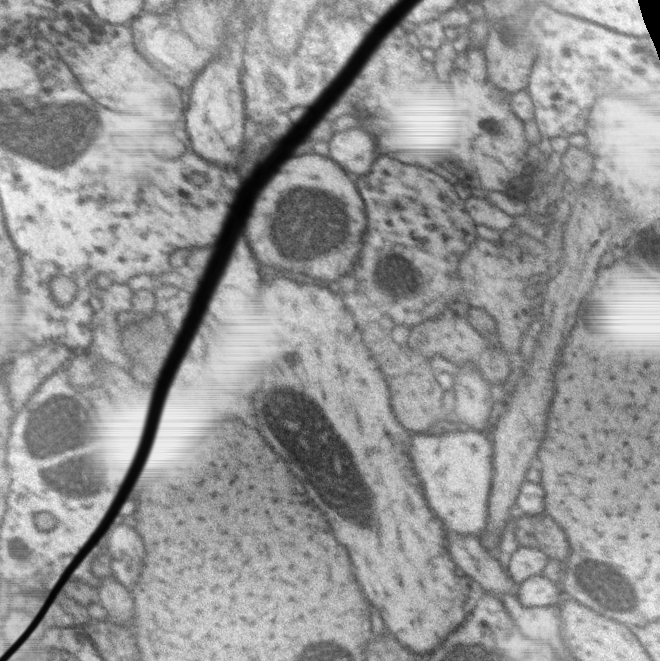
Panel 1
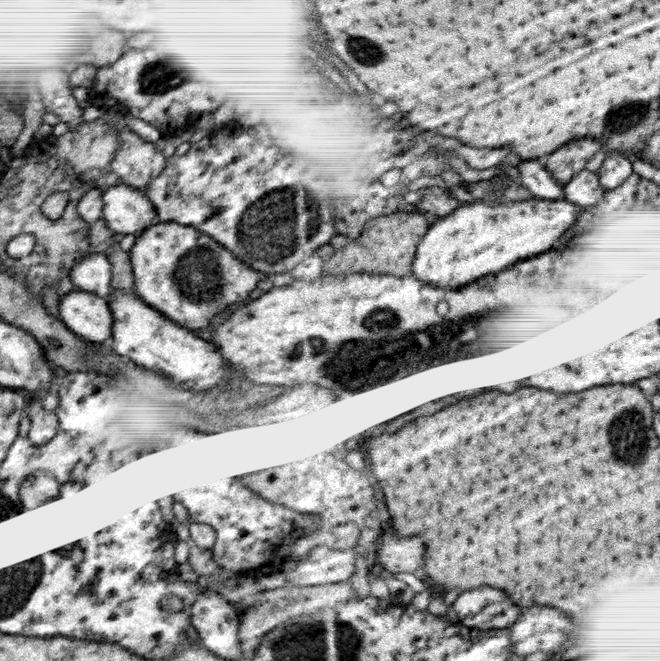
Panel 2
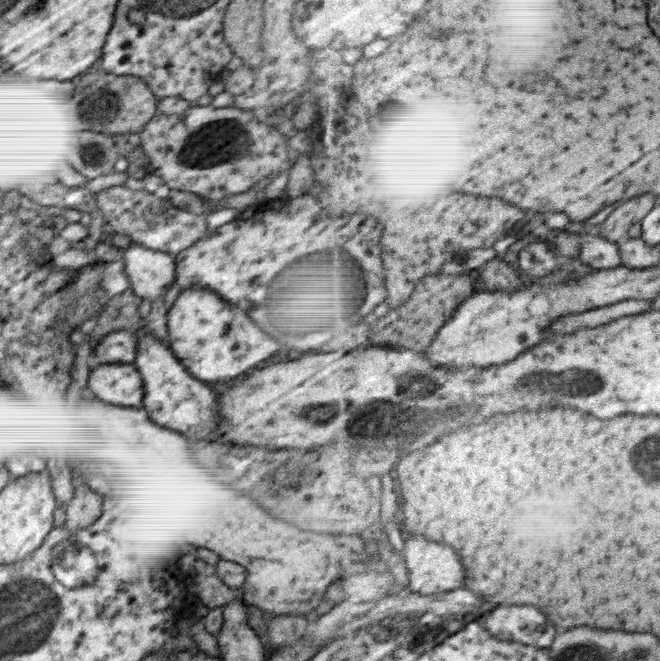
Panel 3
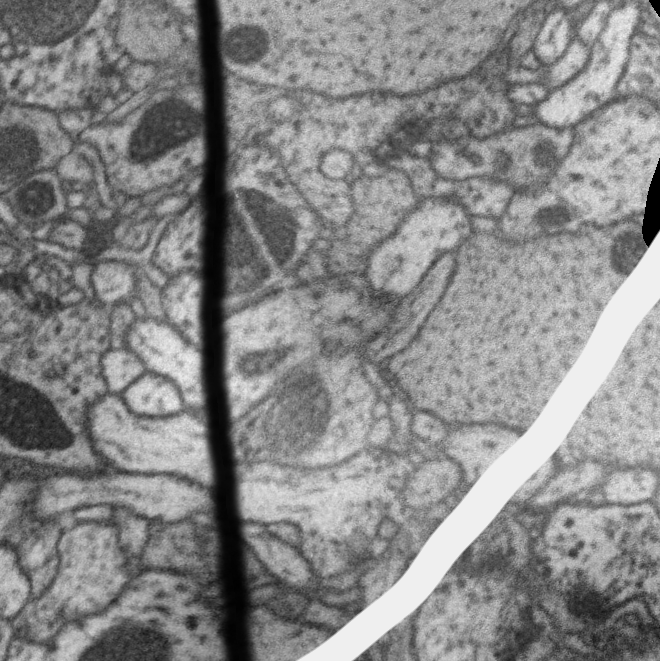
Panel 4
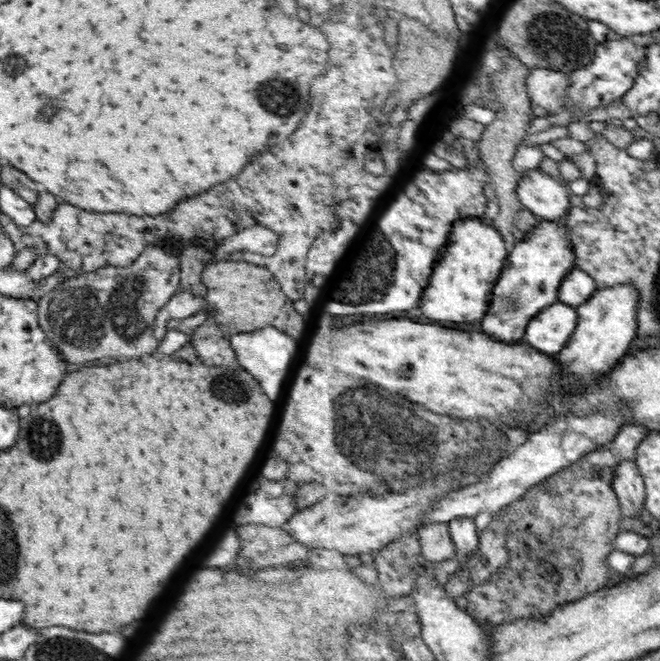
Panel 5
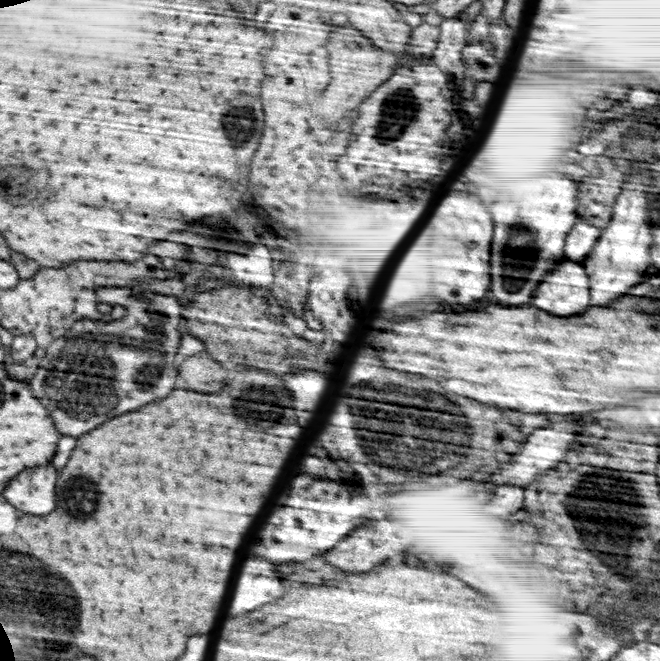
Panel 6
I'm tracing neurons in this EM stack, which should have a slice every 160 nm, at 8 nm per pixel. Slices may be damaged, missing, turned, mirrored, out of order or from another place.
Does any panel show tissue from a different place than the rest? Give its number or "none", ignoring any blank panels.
none

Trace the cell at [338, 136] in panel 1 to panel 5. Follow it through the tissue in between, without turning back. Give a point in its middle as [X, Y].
[548, 198]

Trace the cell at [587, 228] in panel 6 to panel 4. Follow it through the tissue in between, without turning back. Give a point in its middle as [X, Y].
[118, 368]

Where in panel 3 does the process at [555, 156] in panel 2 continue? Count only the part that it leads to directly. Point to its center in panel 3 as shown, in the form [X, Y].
[628, 214]

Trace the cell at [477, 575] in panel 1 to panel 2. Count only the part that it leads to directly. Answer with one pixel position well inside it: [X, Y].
[613, 205]

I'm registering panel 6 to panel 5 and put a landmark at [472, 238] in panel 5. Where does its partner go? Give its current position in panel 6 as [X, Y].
[460, 221]

